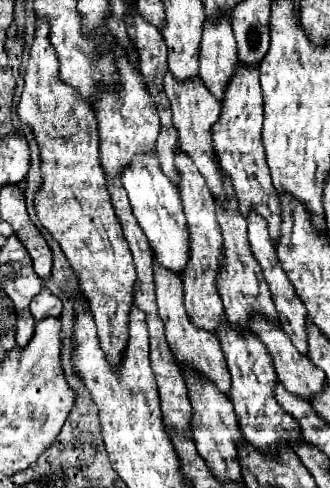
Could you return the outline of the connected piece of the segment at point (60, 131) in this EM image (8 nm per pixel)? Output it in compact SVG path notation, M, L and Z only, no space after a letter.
M38 20L30 60L24 74L24 90L18 102L18 116L36 134L42 150L42 178L44 184L36 192L34 208L42 226L60 244L70 266L80 278L80 286L90 300L90 312L98 328L100 348L108 364L116 368L128 344L128 322L134 300L136 268L128 242L124 240L120 222L114 214L106 178L100 168L100 138L96 116L58 78L58 60L48 44L48 22Z

